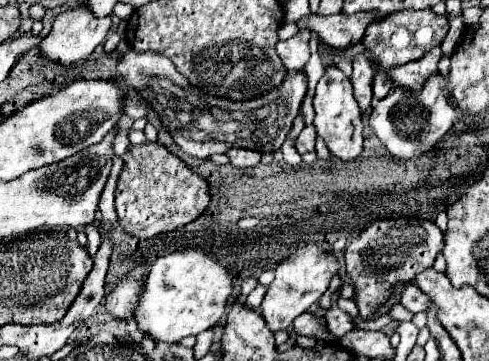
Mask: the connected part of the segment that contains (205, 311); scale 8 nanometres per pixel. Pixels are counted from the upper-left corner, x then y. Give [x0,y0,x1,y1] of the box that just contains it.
[133,250,233,344]

